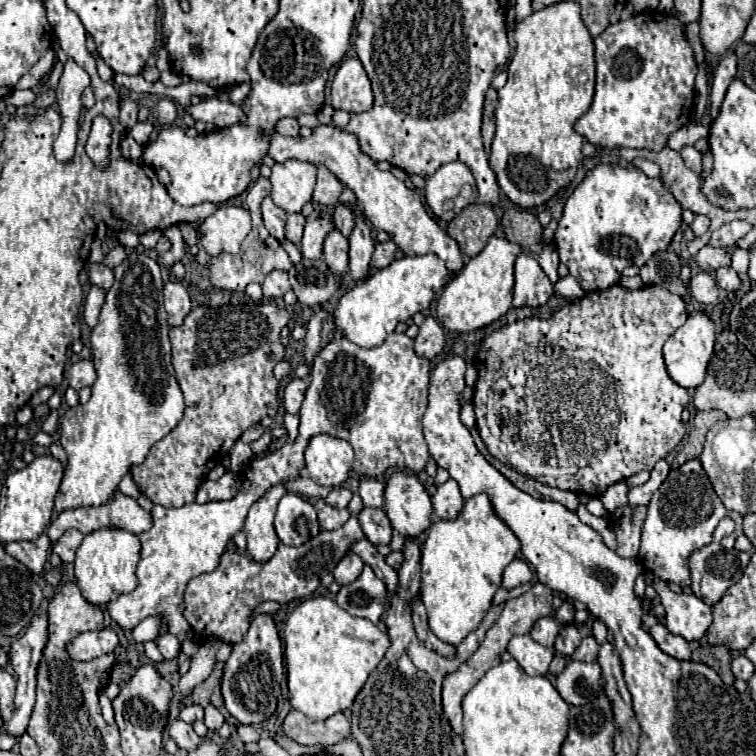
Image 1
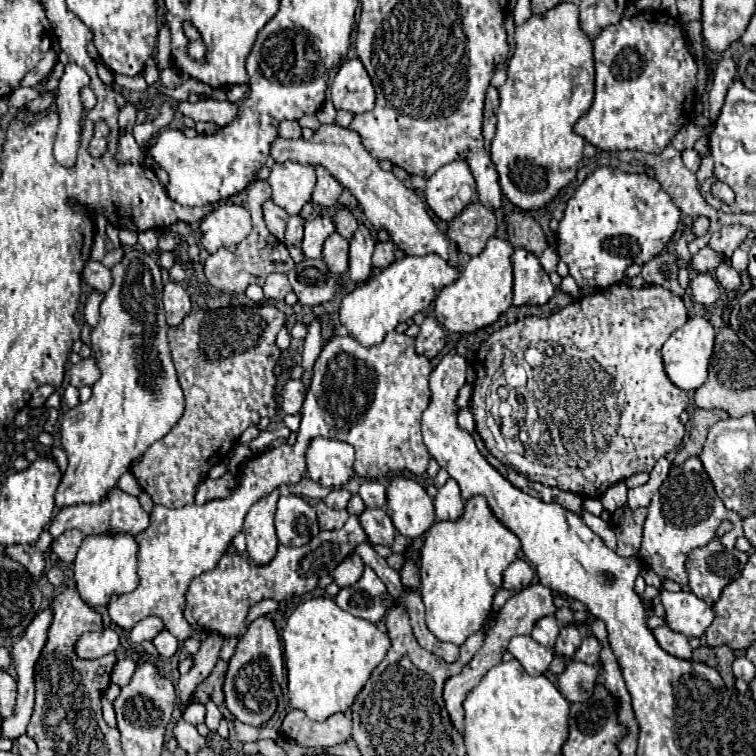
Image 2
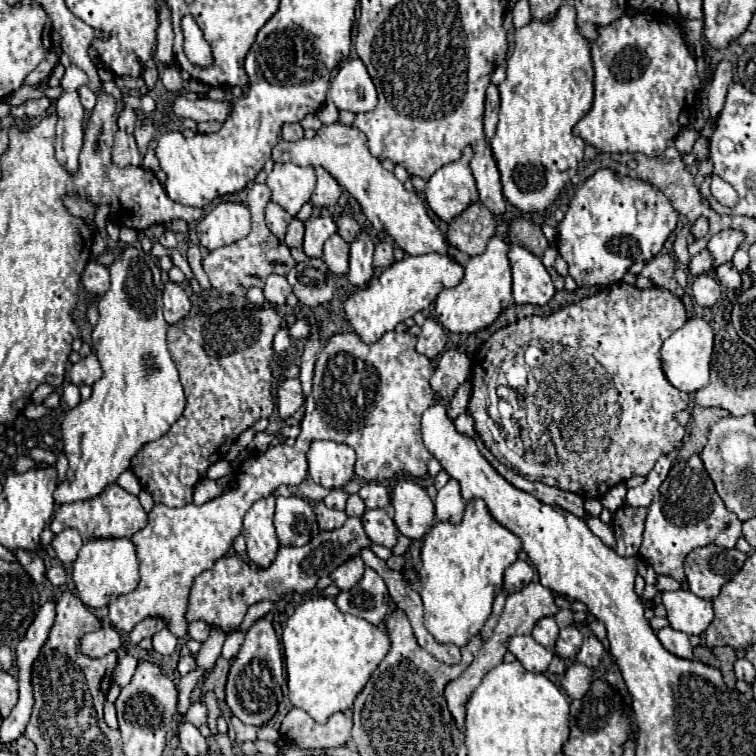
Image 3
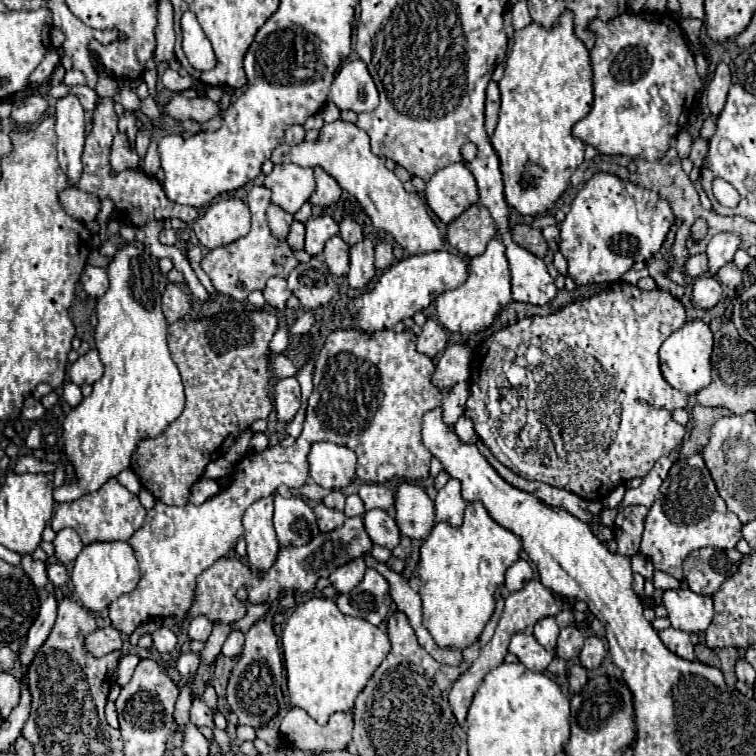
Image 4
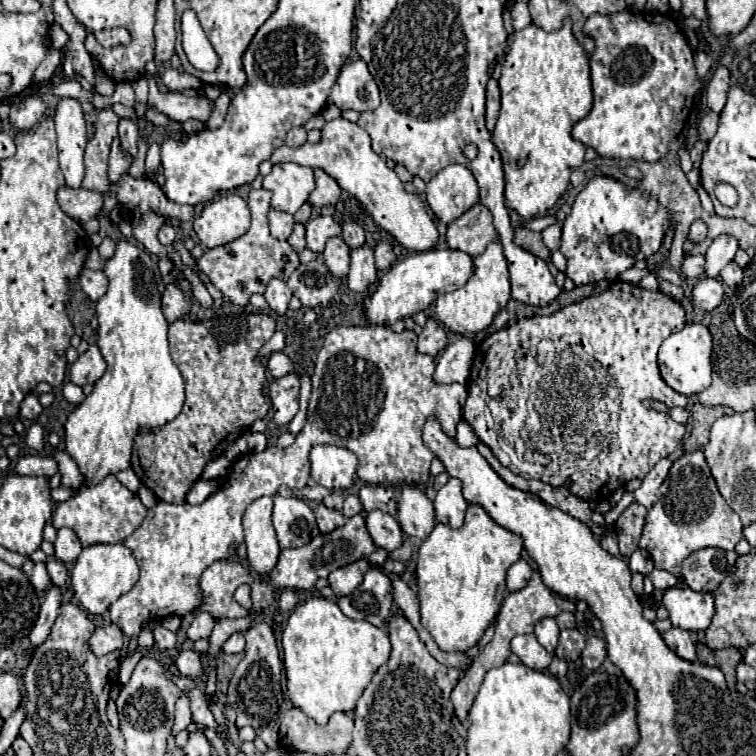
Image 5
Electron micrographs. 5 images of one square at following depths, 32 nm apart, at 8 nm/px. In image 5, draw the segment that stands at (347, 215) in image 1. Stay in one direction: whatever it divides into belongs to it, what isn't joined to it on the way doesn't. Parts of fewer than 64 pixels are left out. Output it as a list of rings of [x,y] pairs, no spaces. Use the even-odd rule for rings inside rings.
[[[354,222],[342,226],[342,238],[344,238],[344,242],[346,242],[350,248],[360,248],[360,246],[366,244],[364,230],[362,230],[358,224],[354,224]]]

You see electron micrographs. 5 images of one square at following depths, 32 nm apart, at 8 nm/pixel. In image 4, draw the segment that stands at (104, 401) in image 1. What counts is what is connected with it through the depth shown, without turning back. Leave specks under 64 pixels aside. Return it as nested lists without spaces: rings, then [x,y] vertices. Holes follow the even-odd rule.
[[[120,244],[114,258],[106,266],[110,288],[102,298],[98,298],[96,314],[96,348],[104,362],[104,376],[94,382],[94,390],[88,398],[84,398],[64,420],[64,452],[68,460],[76,468],[76,482],[62,484],[54,488],[54,500],[72,502],[88,492],[98,490],[108,478],[118,476],[118,472],[130,468],[130,456],[138,446],[140,438],[154,438],[166,430],[170,422],[174,422],[184,410],[184,384],[176,364],[170,358],[166,330],[168,322],[162,314],[162,294],[158,290],[158,280],[152,270],[150,252],[134,246]]]

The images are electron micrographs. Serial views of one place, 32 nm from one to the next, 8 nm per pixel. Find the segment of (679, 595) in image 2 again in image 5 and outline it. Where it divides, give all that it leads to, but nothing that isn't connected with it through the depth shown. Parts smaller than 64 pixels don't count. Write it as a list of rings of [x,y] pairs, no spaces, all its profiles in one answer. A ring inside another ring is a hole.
[[[690,588],[666,590],[662,604],[670,612],[672,624],[684,630],[706,630],[714,616],[714,596],[708,592],[694,592]]]

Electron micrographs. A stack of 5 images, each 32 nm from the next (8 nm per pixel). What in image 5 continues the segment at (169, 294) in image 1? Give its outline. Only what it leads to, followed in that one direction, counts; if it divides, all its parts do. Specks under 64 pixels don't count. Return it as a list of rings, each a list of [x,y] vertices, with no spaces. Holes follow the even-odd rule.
[[[176,284],[166,286],[162,296],[162,312],[168,322],[174,322],[188,312],[188,298]]]

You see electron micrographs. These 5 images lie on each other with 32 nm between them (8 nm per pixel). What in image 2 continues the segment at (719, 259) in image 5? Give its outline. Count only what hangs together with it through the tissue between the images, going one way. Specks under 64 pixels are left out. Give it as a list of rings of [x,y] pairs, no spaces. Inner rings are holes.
[[[740,224],[724,226],[712,234],[708,246],[720,256],[720,260],[728,260],[732,256],[732,252],[744,242],[746,236],[748,236],[748,230]]]

